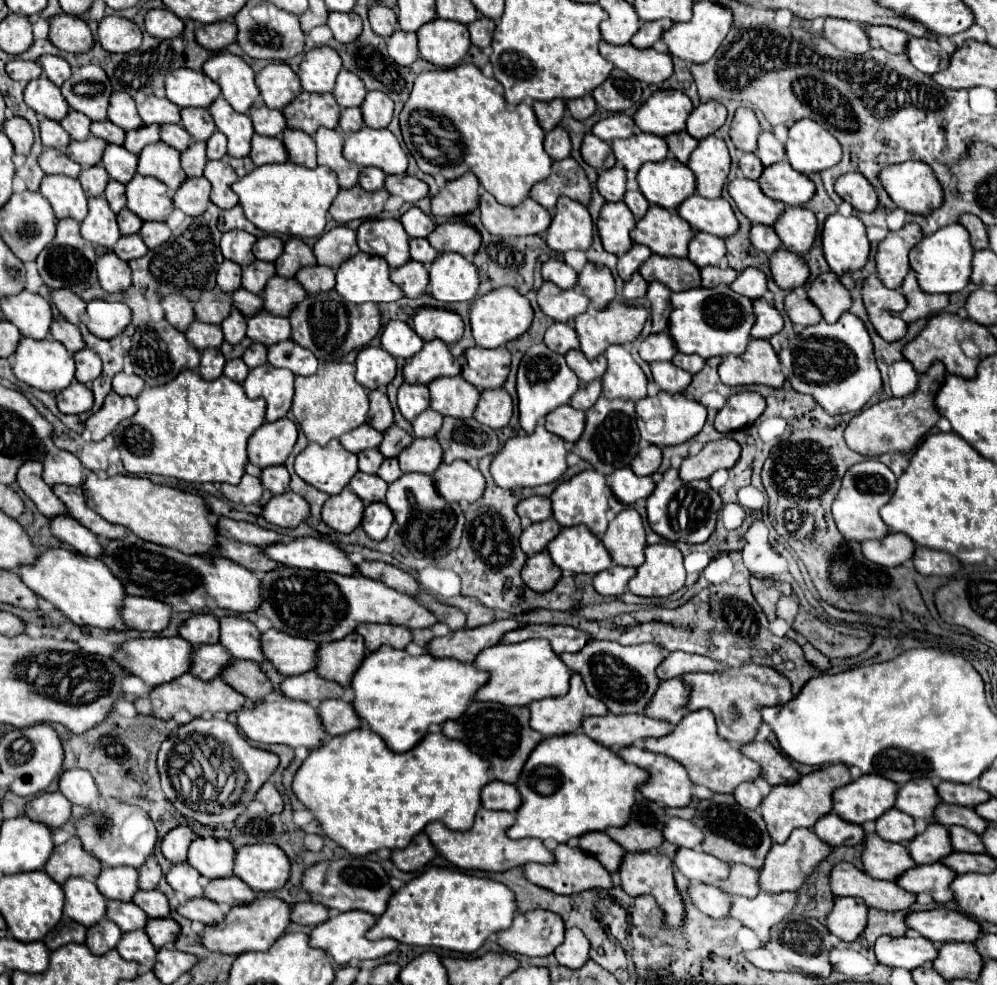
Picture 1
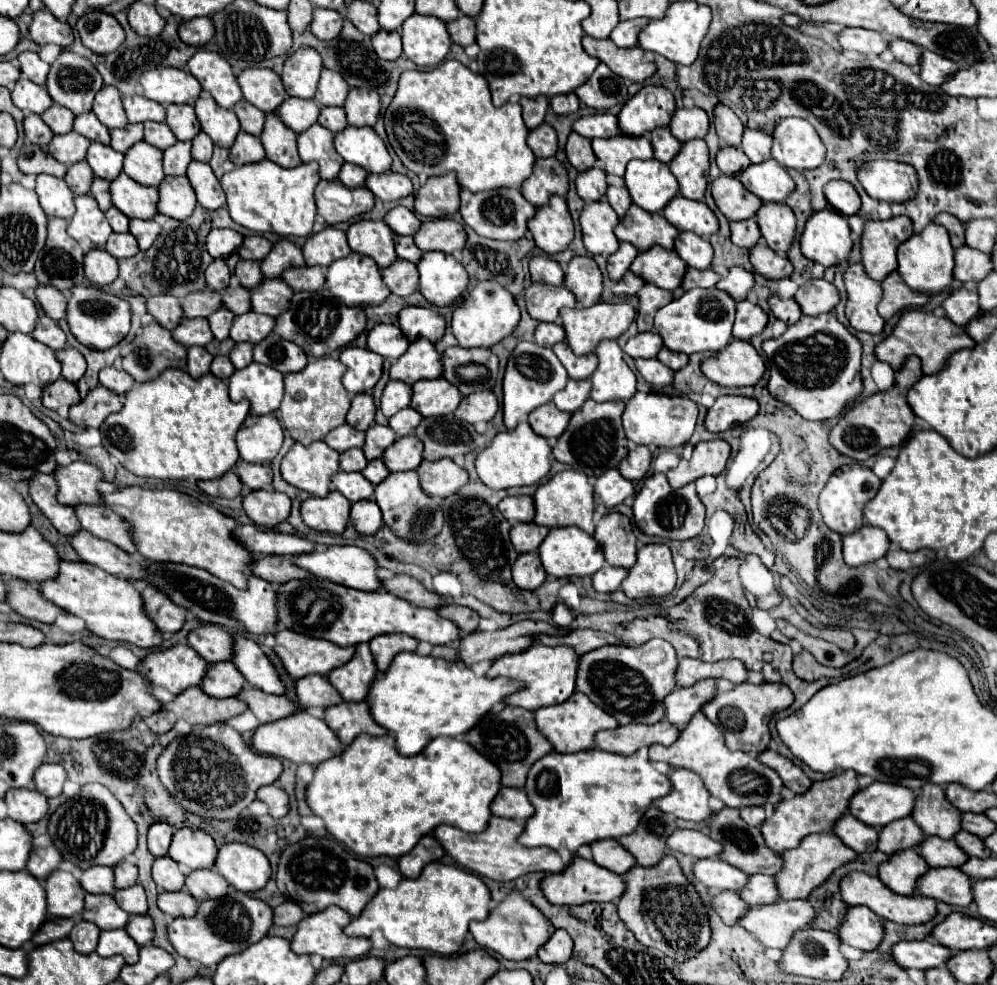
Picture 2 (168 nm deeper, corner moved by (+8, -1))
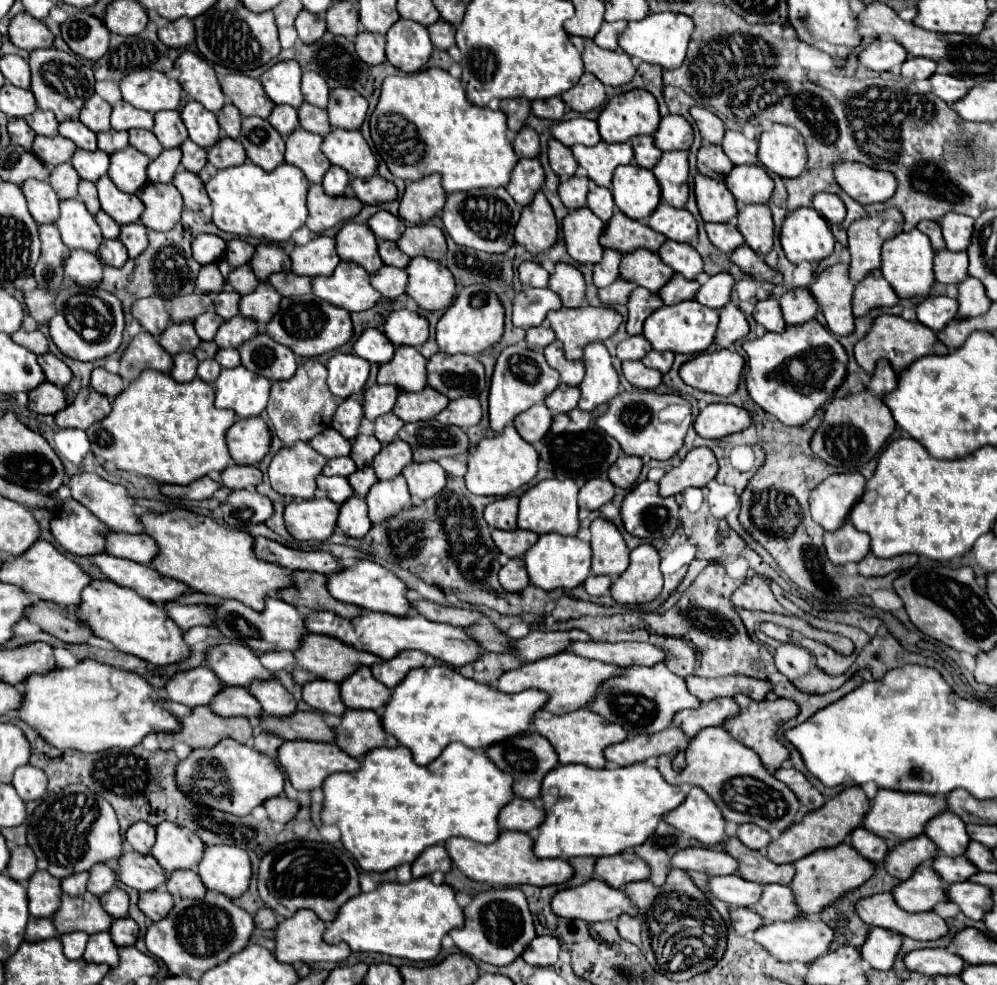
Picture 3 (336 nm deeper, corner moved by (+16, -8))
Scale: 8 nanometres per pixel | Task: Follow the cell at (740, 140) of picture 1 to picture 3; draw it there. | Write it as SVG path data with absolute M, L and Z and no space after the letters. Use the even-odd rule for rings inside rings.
M692 106L690 116L694 118L694 122L696 122L696 126L698 126L698 130L700 130L700 134L706 142L710 142L710 144L720 144L722 142L726 128L724 128L722 120L716 114L712 114L706 108Z

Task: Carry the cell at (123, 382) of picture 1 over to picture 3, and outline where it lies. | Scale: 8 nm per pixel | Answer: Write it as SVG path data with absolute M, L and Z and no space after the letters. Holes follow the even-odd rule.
M94 368L92 370L92 382L90 382L90 386L96 392L100 392L100 394L104 394L104 396L108 396L112 400L114 396L118 396L124 390L124 380L118 374L106 372L104 368Z

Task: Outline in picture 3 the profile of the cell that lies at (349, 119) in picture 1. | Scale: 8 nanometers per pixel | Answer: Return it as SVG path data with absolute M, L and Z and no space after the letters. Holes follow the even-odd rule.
M304 102L298 108L298 120L300 120L302 128L306 128L308 132L314 132L314 134L320 134L320 136L326 136L328 130L332 130L326 110L316 108L316 106L308 104L308 102Z

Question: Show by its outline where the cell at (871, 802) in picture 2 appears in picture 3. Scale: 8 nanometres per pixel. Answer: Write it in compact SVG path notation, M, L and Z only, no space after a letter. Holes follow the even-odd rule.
M880 790L878 796L872 800L872 808L864 818L864 826L870 832L878 834L880 838L888 840L890 846L896 846L896 844L902 844L910 838L924 834L926 822L946 810L948 810L948 804L946 804L946 798L942 798L942 796L932 796L932 794L922 794L922 792Z

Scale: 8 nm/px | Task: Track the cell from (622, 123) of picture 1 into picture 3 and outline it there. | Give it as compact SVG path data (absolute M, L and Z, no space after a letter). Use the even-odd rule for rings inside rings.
M572 118L572 120L560 120L550 128L552 138L558 142L564 142L566 146L582 144L582 146L596 146L600 142L598 126L594 120L588 118Z

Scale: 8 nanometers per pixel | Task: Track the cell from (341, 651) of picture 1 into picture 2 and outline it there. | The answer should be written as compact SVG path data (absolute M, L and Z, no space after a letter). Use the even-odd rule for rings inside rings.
M364 643L354 645L354 657L344 665L336 667L326 677L330 685L344 697L344 701L364 701L368 683L374 679L376 671L378 669L374 665L368 643Z

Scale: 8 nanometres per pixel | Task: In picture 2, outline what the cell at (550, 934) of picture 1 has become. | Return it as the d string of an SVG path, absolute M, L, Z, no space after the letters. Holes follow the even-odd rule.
M514 891L502 903L492 907L486 921L472 921L470 933L474 935L480 947L492 949L500 953L504 959L520 961L524 957L536 955L540 945L544 945L548 937L554 933L554 925L530 901L526 901L518 891Z

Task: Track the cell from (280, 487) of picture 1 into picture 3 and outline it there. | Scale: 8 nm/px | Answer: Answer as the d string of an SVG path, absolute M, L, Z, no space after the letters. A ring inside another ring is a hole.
M230 464L226 470L222 470L222 484L230 490L242 490L242 488L256 488L262 480L262 472L258 466L238 466Z

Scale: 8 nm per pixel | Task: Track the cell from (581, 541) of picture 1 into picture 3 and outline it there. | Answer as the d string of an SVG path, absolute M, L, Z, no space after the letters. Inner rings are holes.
M542 534L538 542L524 554L528 578L534 586L542 590L556 588L576 588L590 576L592 550L588 542L582 542L578 536L562 536L562 534Z

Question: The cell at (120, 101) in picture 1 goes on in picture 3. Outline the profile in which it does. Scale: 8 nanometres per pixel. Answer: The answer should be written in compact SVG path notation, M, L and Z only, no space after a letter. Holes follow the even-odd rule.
M98 94L86 100L82 112L80 112L80 122L84 122L92 132L102 132L110 130L110 104L102 100Z

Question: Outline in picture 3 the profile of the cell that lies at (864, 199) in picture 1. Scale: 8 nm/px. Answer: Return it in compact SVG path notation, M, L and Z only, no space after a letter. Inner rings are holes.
M820 192L820 194L816 194L812 198L812 206L830 224L840 224L844 220L844 216L846 216L846 206L844 206L844 202L836 194Z

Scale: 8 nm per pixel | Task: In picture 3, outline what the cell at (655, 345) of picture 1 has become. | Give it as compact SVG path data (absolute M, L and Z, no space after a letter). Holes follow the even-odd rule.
M628 336L626 340L622 340L616 348L616 356L624 362L624 360L642 360L642 356L646 352L650 352L652 346L648 344L648 340L644 336Z

